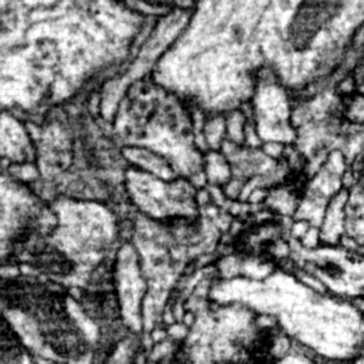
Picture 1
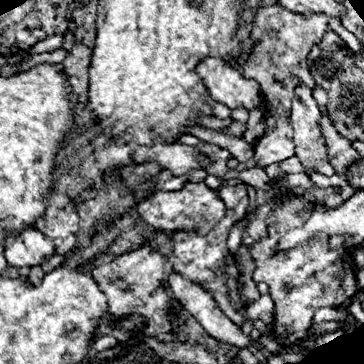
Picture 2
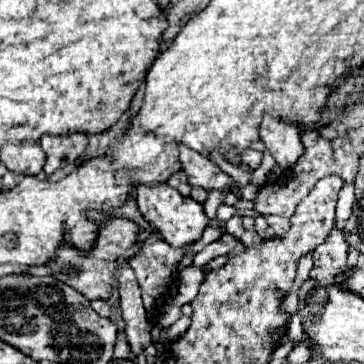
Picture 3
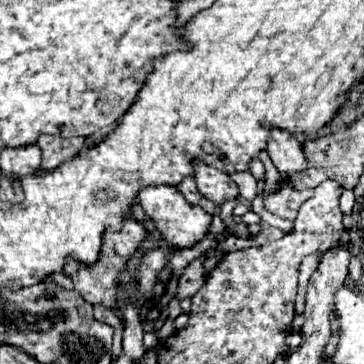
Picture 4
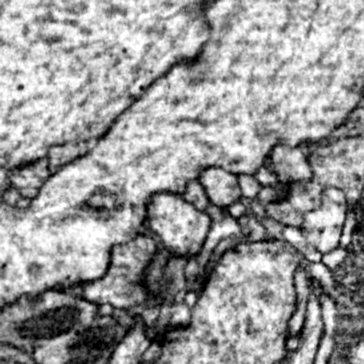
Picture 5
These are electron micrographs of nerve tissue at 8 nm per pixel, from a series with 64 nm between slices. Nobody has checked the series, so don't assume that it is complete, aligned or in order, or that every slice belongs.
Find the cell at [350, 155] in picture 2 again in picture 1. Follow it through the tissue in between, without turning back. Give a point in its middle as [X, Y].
[334, 227]

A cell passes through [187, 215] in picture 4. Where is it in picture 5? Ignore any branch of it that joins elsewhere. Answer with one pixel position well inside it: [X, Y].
[184, 230]

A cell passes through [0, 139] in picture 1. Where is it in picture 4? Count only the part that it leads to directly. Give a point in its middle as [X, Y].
[14, 161]

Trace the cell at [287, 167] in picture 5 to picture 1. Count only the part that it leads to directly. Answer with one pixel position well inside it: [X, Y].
[271, 105]

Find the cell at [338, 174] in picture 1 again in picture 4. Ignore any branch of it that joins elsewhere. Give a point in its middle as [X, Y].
[241, 317]

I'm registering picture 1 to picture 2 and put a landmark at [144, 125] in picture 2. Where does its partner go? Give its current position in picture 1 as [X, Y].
[181, 116]

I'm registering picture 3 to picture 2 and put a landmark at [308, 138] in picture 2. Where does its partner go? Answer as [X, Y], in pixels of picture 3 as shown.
[313, 212]

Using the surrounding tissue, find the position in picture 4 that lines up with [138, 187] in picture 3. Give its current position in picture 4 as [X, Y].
[140, 183]

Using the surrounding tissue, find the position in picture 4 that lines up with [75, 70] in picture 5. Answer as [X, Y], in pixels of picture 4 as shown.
[71, 64]

